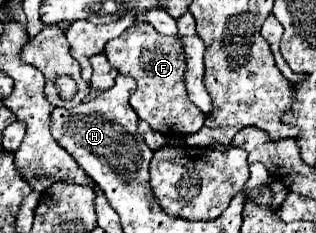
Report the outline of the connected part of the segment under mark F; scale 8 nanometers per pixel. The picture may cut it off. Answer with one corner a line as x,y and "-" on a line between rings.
136,23
128,27
120,37
108,41
104,49
110,65
118,69
122,75
130,75
136,79
138,89
130,97
130,105
136,111
136,115
148,125
152,125
154,131
164,135
192,135
202,129
204,115
196,105
188,99
186,85
184,85
184,47
180,45
178,37
160,35
152,25
146,23
146,33
142,31
142,25

